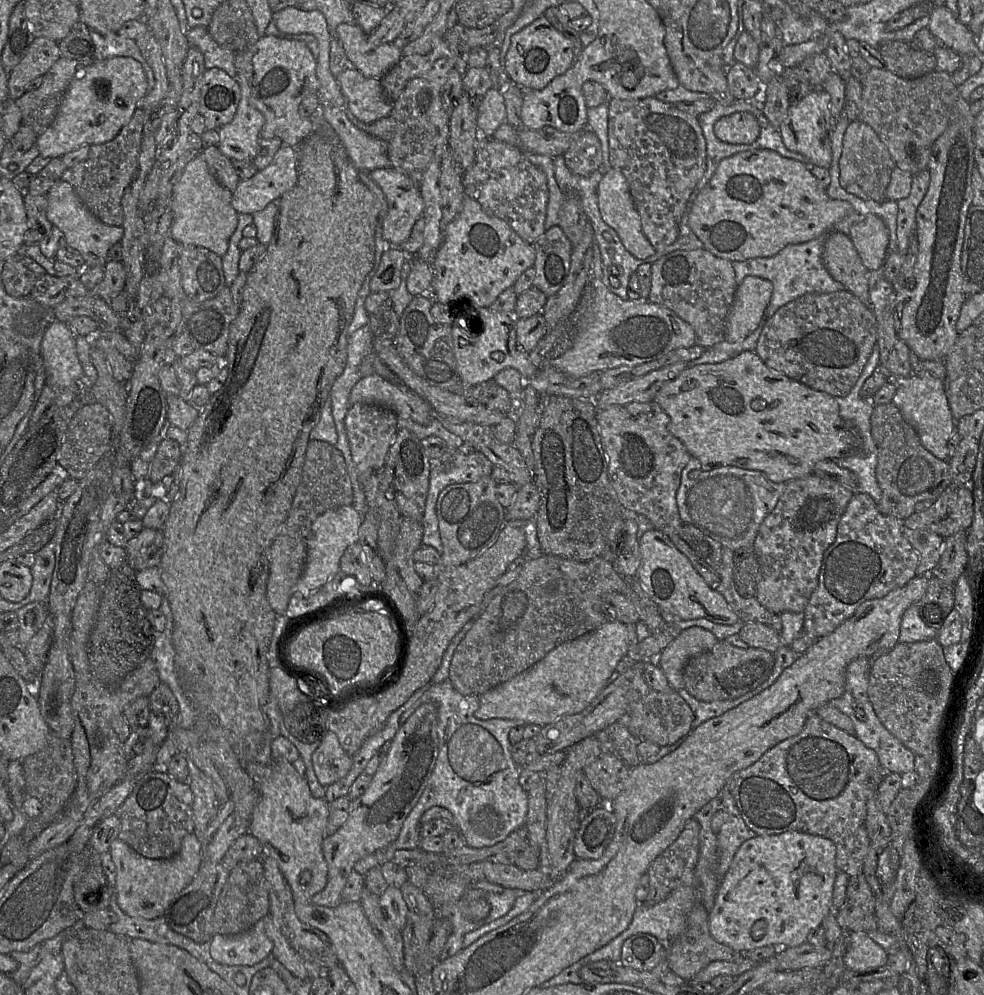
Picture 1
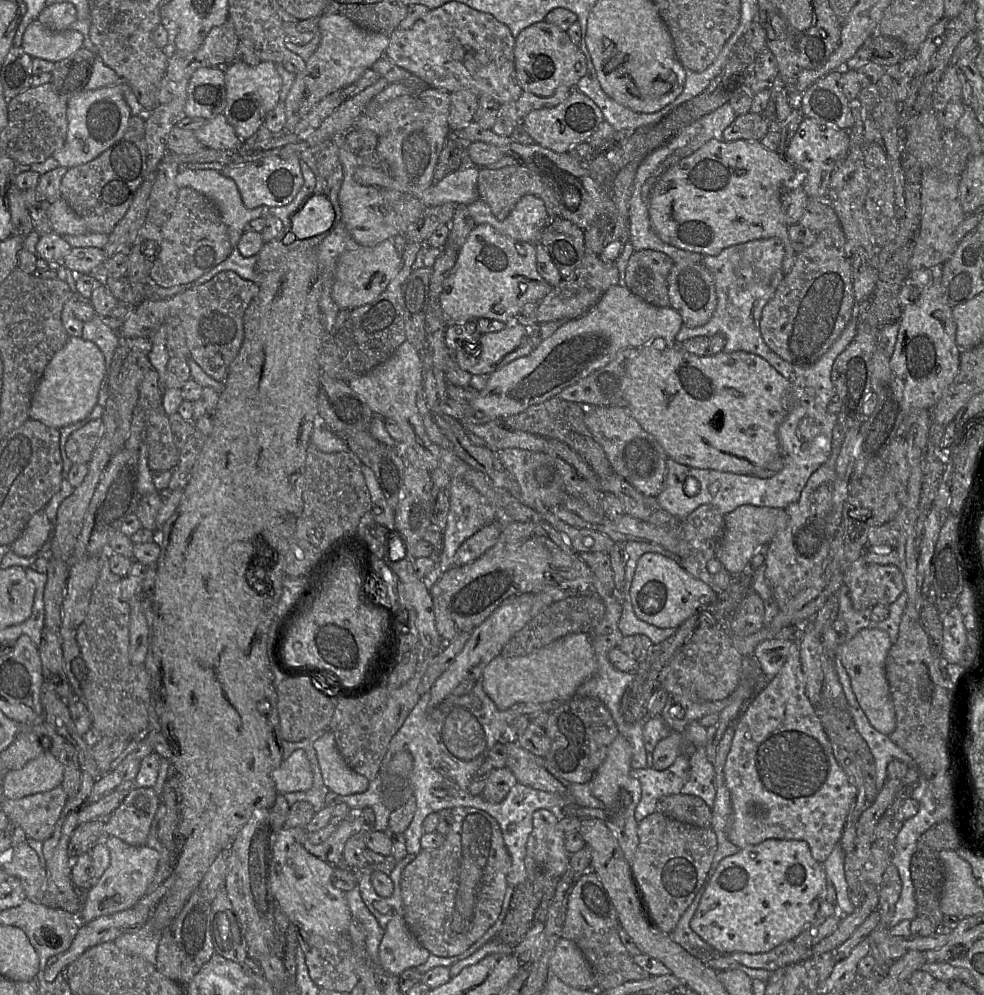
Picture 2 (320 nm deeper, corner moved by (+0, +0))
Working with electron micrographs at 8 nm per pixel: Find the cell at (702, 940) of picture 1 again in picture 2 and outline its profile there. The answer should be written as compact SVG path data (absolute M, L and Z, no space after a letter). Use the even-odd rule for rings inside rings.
M658 811L638 823L638 837L632 875L652 922L670 934L704 883L717 850L717 837L712 828L679 822Z

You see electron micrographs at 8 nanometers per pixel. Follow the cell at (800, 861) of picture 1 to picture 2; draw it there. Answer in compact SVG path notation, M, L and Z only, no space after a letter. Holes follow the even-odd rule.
M768 839L759 844L750 845L740 849L736 854L721 860L700 900L690 925L699 937L717 951L723 953L746 952L750 954L769 952L786 941L794 940L811 922L814 921L817 916L817 900L825 890L827 883L828 879L822 863L819 863L812 857L806 842L800 840Z

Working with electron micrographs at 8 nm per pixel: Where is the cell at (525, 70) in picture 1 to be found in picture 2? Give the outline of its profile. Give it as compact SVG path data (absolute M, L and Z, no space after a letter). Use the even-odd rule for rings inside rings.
M544 20L524 28L515 38L514 64L516 79L522 90L537 96L551 96L561 87L576 88L587 67L583 52L579 45L570 39L567 31Z

